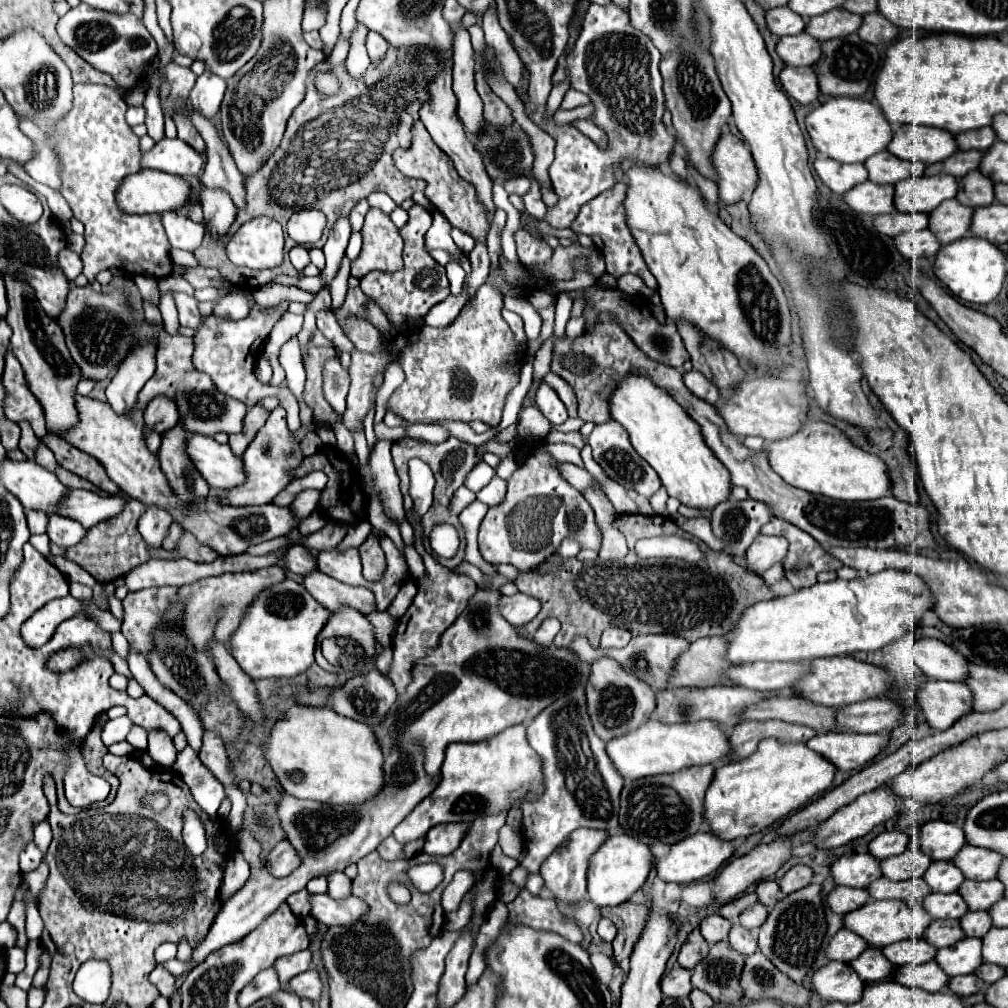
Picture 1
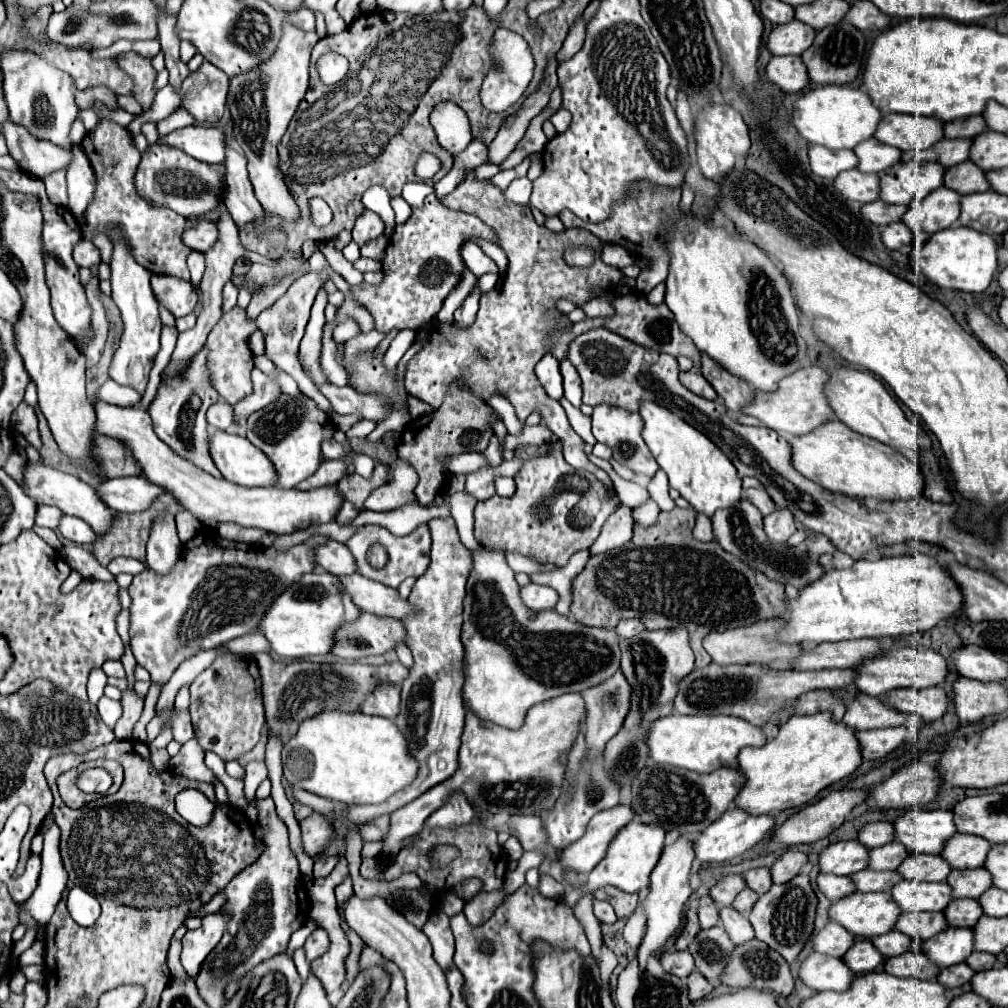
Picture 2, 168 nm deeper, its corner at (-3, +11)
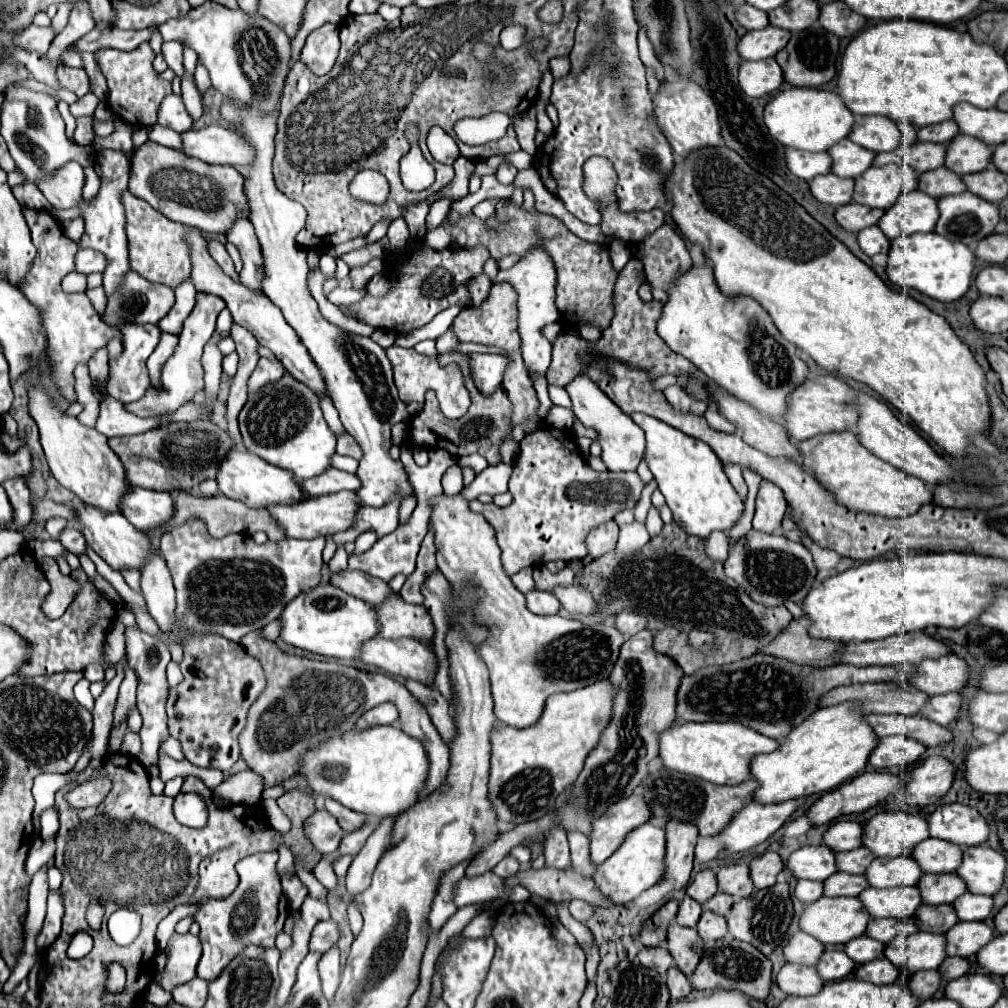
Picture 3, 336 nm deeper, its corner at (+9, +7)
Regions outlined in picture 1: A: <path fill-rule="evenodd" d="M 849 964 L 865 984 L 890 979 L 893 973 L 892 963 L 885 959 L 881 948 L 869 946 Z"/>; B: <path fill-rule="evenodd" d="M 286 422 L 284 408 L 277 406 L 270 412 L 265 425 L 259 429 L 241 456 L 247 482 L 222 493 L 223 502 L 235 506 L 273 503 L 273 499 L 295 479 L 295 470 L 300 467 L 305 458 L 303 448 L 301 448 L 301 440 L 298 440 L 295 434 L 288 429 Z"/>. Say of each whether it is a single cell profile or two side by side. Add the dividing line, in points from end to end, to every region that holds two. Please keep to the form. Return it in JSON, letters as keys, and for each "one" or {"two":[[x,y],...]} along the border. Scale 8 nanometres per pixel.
{"A":"one","B":"one"}

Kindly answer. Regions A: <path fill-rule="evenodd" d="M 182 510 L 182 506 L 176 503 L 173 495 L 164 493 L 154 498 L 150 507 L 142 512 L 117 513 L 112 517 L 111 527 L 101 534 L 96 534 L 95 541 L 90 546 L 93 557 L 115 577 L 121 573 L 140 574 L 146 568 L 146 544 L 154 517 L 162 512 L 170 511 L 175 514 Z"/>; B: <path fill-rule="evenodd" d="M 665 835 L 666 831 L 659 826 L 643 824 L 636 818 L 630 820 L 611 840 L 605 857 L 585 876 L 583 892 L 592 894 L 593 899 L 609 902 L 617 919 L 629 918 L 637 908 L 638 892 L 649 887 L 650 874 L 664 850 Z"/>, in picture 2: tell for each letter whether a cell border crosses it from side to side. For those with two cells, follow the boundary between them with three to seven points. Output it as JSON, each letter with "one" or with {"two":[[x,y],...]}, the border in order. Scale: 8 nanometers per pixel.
{"A":{"two":[[144,562],[133,557],[120,556],[115,557],[106,567]]},"B":{"two":[[637,893],[623,891],[613,885],[605,885],[597,889],[593,894]]}}

